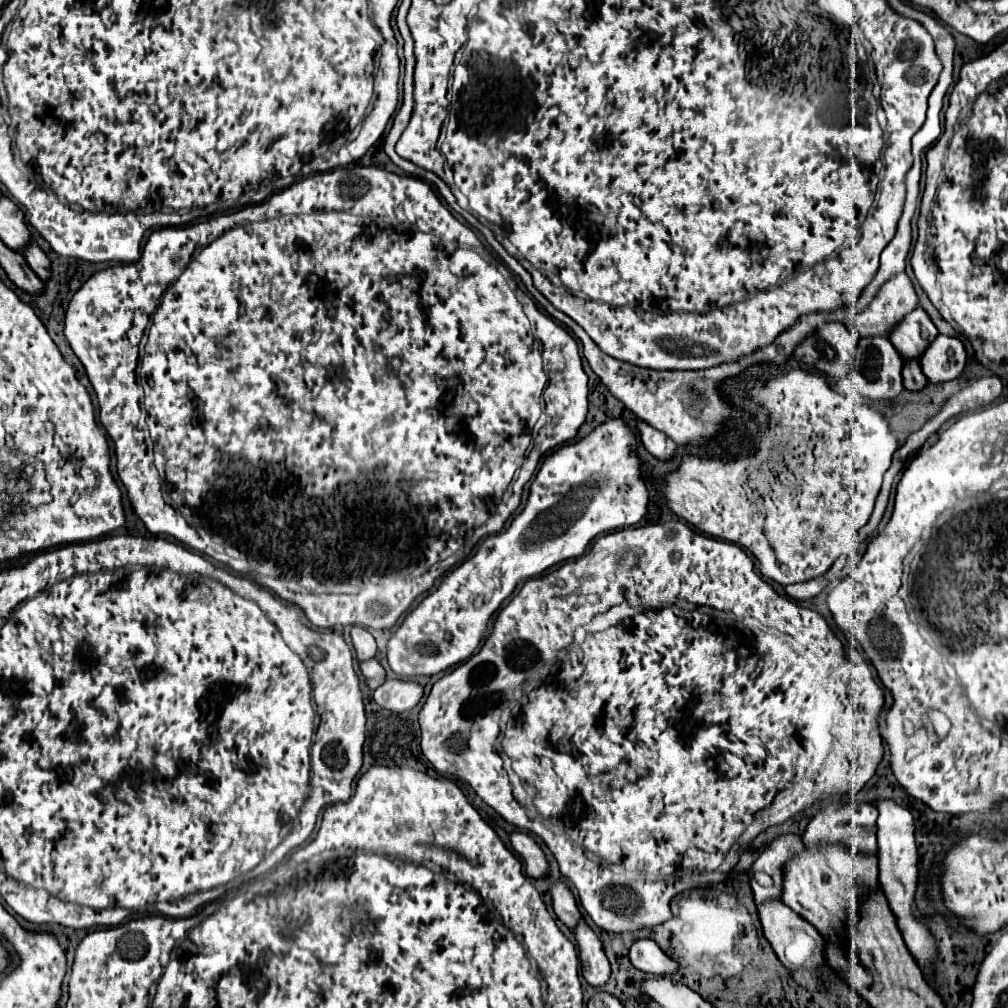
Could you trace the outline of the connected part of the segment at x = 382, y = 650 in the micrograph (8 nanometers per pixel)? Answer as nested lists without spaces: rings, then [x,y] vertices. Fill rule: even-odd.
[[[396,623],[394,626],[388,629],[374,630],[365,628],[365,630],[367,630],[367,632],[369,632],[373,638],[375,638],[375,644],[377,644],[377,652],[375,652],[375,656],[373,656],[373,658],[377,658],[381,662],[385,668],[387,679],[397,678],[397,675],[392,672],[386,658],[387,643],[391,636],[394,634],[397,627],[398,624]]]

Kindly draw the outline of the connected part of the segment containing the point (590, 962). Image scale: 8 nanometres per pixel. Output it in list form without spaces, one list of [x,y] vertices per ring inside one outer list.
[[[579,918],[577,928],[573,928],[577,946],[579,946],[579,960],[581,960],[581,972],[585,976],[585,980],[593,986],[593,988],[601,988],[611,974],[609,968],[609,960],[603,952],[601,940],[597,938],[597,934],[587,926],[585,918]]]

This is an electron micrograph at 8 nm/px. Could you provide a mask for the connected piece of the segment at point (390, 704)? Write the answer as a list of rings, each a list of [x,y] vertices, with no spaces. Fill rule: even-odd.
[[[385,680],[375,692],[373,700],[391,712],[407,712],[423,698],[423,686],[413,680]]]

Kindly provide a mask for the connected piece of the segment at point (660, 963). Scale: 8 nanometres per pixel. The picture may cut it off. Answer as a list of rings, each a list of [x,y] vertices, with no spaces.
[[[639,938],[631,944],[629,958],[635,968],[643,970],[651,976],[669,976],[673,970],[677,970],[677,962],[673,962],[659,946],[657,942],[649,938]]]

